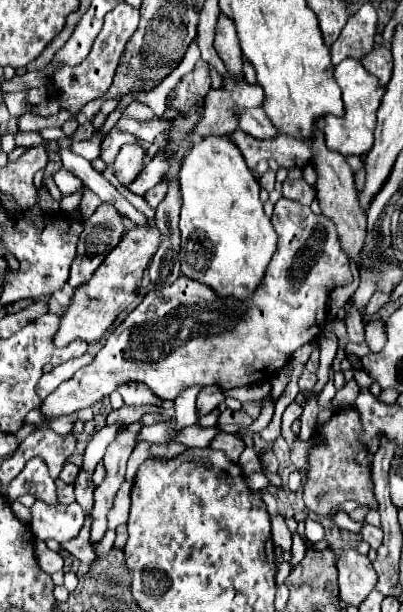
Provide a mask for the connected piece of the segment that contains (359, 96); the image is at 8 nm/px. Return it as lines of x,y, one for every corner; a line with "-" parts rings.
347,57
335,67
335,79
343,91
343,103
345,103
345,115
325,115
323,117
323,133
327,147
331,151
337,151
341,155
363,155
373,147
373,131
377,125
377,107
383,97
383,87
379,81
373,79
371,73
367,73
361,65
361,61

